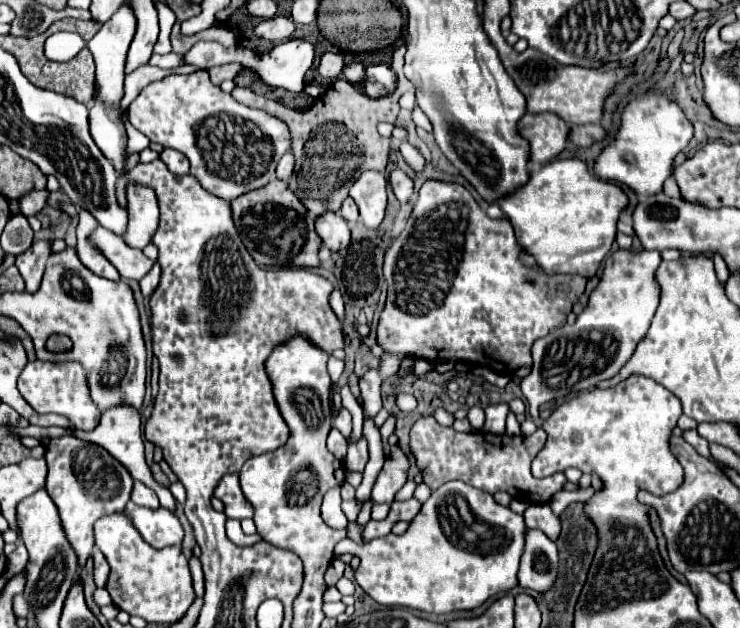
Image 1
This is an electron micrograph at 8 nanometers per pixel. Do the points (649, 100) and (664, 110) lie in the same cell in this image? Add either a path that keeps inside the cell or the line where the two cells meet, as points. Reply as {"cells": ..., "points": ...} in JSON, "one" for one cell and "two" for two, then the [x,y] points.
{"cells":"one","points":[[654,110]]}

